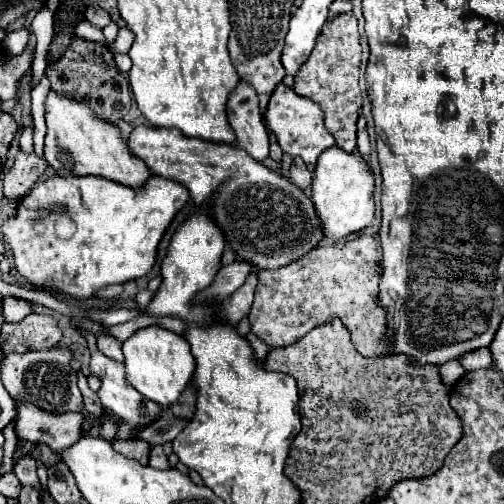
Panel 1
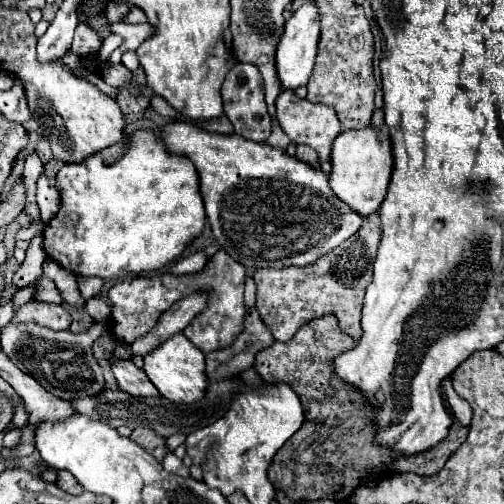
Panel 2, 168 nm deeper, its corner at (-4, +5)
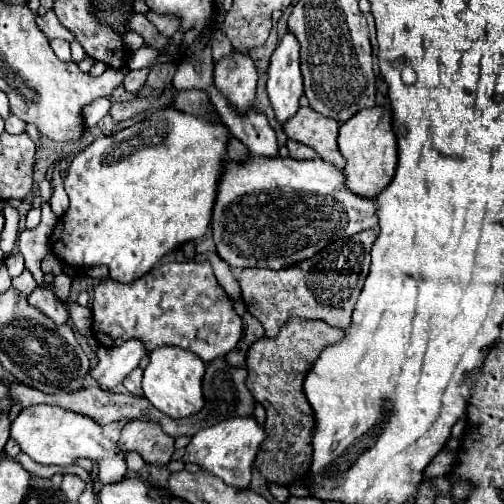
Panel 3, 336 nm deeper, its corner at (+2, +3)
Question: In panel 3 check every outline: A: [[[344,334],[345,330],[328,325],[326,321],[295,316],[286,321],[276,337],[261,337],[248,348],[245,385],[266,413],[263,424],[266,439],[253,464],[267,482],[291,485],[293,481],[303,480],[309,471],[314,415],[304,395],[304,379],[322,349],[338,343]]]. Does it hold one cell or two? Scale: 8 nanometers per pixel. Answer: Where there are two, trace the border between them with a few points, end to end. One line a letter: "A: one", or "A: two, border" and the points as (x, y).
A: one

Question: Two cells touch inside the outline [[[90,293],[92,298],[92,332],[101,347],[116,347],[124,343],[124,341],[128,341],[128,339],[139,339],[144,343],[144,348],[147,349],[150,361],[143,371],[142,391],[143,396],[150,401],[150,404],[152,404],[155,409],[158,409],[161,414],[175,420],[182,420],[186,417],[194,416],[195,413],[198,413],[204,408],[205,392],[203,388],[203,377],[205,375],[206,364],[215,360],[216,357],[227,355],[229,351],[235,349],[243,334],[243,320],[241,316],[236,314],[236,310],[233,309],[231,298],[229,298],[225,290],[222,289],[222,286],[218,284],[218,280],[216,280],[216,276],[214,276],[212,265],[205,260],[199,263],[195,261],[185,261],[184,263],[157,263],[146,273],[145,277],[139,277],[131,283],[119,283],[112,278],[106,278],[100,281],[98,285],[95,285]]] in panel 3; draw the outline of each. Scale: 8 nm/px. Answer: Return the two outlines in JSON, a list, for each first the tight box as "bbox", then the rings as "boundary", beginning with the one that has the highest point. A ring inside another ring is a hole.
[{"bbox":[90,261,243,364],"boundary":[[[208,261],[184,263],[157,263],[146,273],[131,283],[119,283],[106,278],[90,292],[92,332],[101,347],[116,347],[128,339],[139,339],[144,343],[147,354],[167,346],[180,347],[196,354],[205,364],[227,355],[235,349],[243,334],[243,320],[233,309],[231,298],[218,284],[212,265]]]},{"bbox":[142,346,206,420],"boundary":[[[172,346],[158,348],[148,355],[150,361],[143,371],[142,391],[155,409],[170,419],[182,420],[205,407],[203,377],[206,364],[200,357]]]}]

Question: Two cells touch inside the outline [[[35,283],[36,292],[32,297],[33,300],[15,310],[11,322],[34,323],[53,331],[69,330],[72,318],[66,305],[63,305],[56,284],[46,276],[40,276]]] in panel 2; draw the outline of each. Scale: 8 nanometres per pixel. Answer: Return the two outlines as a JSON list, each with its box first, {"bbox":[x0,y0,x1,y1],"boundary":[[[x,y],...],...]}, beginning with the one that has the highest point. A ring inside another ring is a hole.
[{"bbox":[32,276,63,304],"boundary":[[[40,276],[35,283],[36,292],[32,297],[33,300],[48,304],[63,304],[62,296],[60,296],[56,284],[48,277]]]},{"bbox":[11,300,72,331],"boundary":[[[32,300],[15,310],[11,322],[15,324],[34,323],[53,331],[63,331],[69,330],[72,318],[66,305]]]}]

